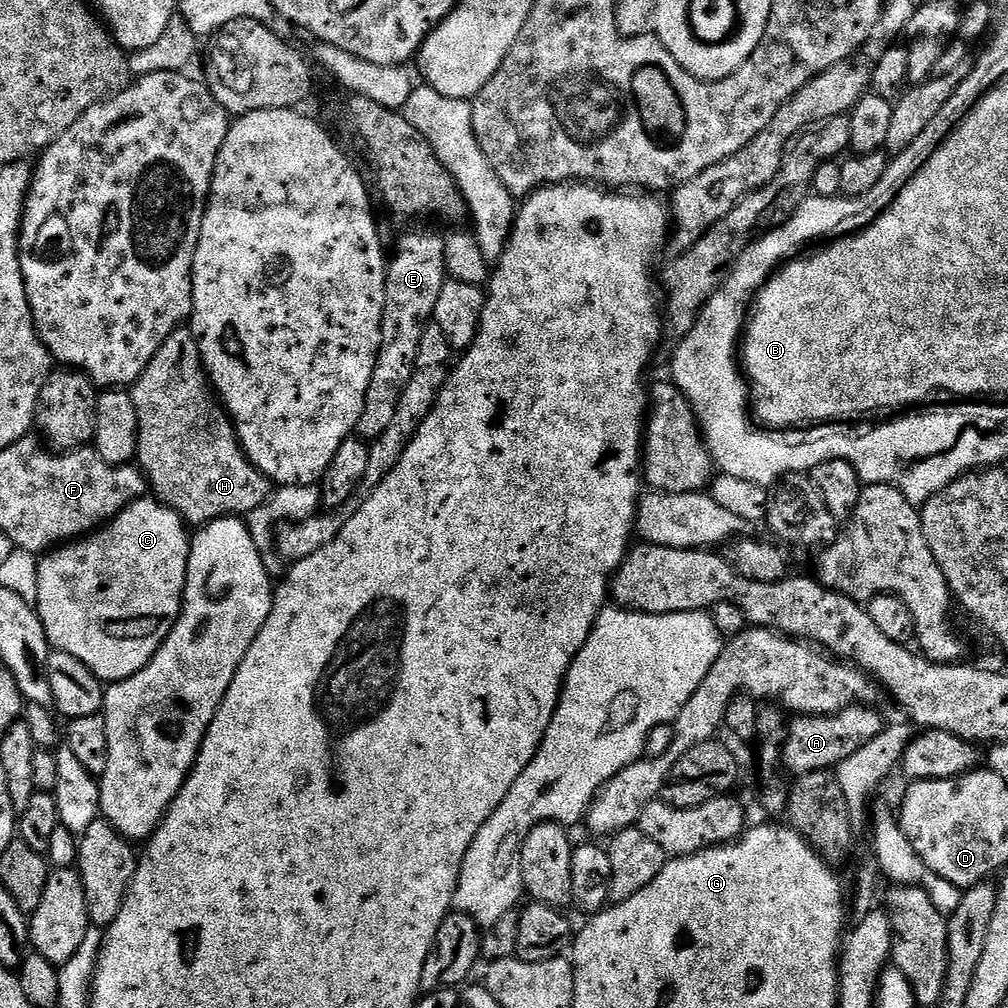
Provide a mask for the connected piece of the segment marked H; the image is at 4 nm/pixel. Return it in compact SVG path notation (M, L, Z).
M191 327L177 328L170 338L166 338L166 342L162 342L158 354L154 354L130 391L134 410L138 410L138 467L148 480L151 495L178 513L185 525L203 526L227 516L244 518L268 501L274 485L245 456L232 417L220 403L204 370Z

